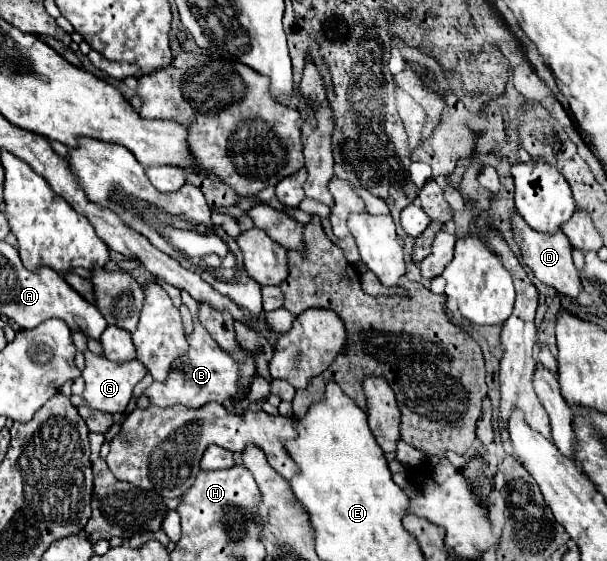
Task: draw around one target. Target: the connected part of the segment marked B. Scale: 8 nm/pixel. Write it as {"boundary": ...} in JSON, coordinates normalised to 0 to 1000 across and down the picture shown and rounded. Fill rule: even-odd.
{"boundary":[[[321,576],[321,590],[318,597],[308,601],[311,608],[311,626],[305,636],[292,640],[275,683],[252,683],[239,704],[262,725],[282,725],[282,722],[308,722],[315,729],[328,729],[338,718],[367,718],[371,711],[381,711],[394,690],[390,690],[390,676],[394,676],[394,647],[387,647],[387,640],[381,640],[361,615],[357,608],[341,594],[341,586],[328,576]]]}

